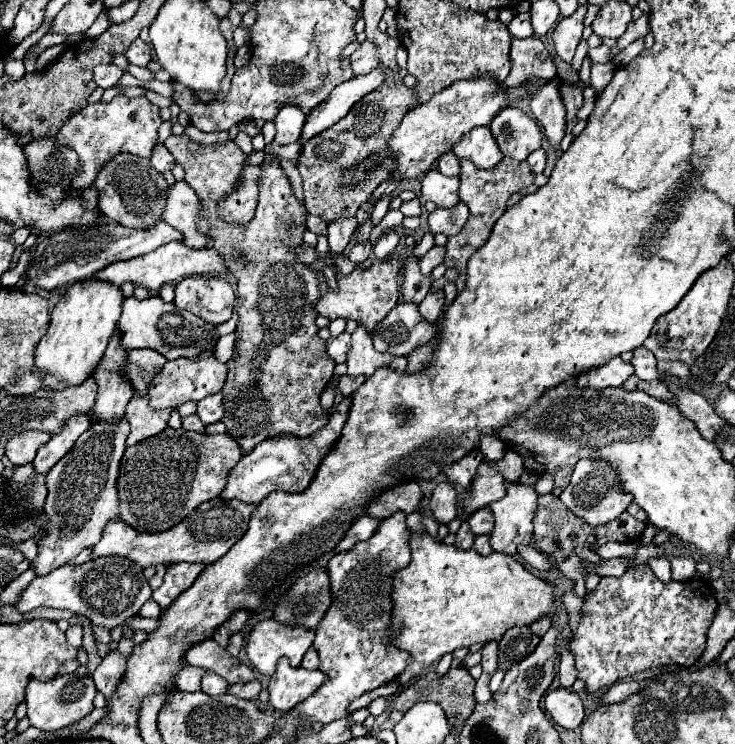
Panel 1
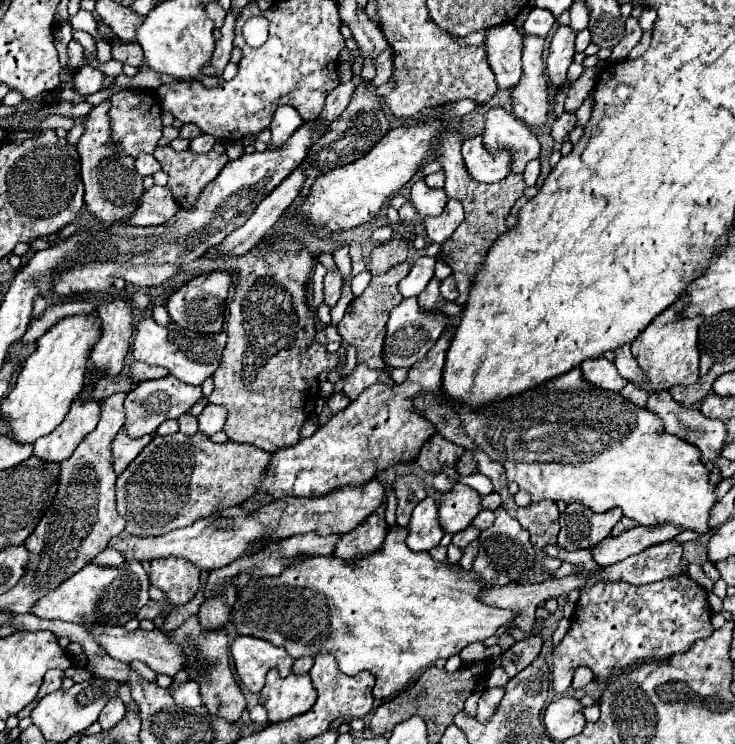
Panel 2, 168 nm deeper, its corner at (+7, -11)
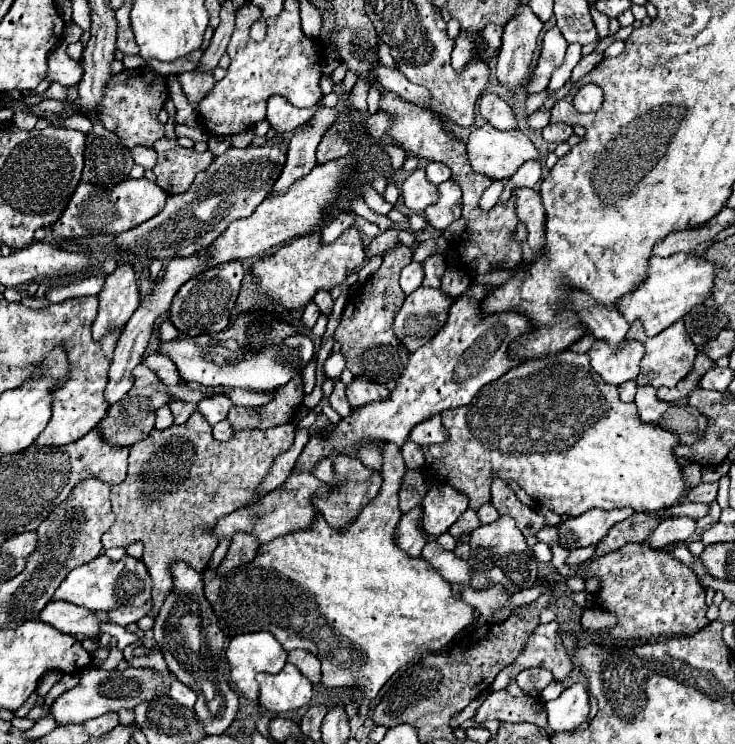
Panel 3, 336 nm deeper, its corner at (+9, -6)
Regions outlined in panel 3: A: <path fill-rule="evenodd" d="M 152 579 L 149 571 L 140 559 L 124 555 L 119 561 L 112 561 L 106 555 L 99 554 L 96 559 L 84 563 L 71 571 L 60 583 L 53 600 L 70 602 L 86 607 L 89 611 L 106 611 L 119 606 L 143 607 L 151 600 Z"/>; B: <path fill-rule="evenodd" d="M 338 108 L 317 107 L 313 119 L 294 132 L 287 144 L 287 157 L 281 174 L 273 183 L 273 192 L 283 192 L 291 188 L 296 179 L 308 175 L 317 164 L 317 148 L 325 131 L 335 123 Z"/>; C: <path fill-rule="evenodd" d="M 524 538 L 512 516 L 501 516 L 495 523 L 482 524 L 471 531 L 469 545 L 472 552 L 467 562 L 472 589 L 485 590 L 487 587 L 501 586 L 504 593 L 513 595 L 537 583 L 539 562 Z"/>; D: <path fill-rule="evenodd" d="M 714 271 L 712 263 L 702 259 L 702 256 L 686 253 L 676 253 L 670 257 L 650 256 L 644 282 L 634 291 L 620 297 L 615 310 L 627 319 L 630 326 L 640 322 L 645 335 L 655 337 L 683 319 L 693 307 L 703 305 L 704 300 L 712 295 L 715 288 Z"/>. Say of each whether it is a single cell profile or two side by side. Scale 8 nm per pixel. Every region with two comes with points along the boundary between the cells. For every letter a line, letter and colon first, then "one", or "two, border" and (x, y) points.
A: one
B: one
C: one
D: one

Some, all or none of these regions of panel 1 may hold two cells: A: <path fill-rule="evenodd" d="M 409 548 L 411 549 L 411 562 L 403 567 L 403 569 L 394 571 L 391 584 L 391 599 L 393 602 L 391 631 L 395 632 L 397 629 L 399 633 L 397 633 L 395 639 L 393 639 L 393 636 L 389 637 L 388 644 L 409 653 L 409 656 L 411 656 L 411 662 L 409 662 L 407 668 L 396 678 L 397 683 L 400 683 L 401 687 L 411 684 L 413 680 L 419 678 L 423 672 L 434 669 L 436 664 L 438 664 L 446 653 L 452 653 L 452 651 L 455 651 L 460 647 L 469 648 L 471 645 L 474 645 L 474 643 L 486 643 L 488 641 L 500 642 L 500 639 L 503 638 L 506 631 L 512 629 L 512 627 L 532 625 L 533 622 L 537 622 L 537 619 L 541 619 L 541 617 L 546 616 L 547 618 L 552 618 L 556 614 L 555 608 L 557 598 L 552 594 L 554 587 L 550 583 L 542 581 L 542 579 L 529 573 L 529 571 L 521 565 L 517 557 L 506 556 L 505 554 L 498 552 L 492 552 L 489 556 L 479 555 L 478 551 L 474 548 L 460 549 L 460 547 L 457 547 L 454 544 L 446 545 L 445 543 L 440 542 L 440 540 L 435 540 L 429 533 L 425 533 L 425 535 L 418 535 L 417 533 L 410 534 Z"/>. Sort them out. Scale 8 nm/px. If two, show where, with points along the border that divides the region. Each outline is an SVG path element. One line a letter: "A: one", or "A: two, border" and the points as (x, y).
A: one

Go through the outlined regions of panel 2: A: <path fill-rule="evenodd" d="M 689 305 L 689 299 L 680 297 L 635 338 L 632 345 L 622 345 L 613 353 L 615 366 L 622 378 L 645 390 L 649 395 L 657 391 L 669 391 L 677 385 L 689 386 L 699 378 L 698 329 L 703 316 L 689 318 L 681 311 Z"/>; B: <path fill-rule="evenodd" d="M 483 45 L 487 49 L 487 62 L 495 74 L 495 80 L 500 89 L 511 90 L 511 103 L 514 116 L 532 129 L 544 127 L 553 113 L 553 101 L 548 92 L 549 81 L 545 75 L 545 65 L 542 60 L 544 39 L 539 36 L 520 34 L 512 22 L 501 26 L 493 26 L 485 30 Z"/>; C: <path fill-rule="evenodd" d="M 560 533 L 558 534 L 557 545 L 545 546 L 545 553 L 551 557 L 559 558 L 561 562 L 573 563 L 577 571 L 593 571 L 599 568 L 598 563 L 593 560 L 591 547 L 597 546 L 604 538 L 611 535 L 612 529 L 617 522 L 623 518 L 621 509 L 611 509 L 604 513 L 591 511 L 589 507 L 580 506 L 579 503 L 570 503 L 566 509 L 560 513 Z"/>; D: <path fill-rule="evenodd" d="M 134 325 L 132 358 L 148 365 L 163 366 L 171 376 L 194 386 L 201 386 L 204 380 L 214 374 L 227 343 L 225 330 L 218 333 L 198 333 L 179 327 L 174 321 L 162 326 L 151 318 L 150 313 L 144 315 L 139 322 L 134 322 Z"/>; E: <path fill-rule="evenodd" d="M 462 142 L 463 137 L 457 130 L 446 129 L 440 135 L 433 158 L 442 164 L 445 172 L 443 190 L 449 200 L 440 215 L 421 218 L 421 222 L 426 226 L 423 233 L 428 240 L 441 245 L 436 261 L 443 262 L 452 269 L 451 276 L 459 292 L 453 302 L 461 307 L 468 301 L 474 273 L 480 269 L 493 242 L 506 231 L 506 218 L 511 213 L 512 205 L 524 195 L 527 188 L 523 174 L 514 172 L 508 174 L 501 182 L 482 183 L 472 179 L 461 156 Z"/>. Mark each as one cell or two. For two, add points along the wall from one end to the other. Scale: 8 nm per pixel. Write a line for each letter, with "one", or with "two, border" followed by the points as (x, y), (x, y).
A: two, border (631, 345), (632, 355), (642, 369), (646, 380), (657, 390)
B: two, border (525, 36), (522, 40), (521, 49), (522, 73), (518, 82), (510, 89)
C: two, border (557, 545), (569, 550), (576, 550), (578, 548), (590, 549)
D: one
E: two, border (449, 199), (456, 199), (461, 204), (464, 216), (453, 232), (440, 244)

